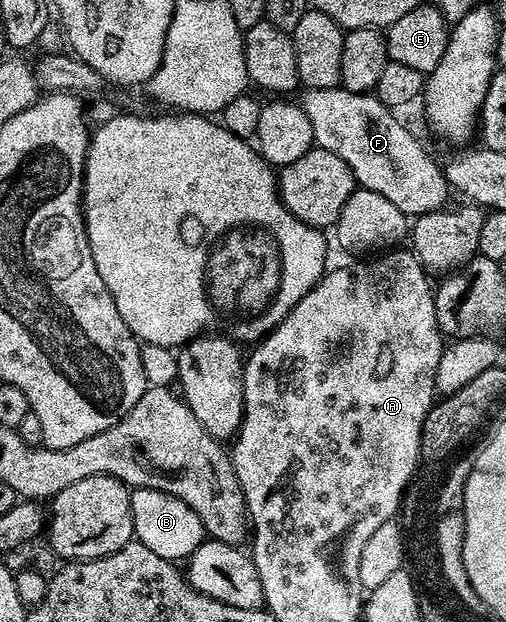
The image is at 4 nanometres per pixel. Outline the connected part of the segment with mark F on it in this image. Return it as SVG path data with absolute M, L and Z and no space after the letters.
M341 86L336 88L308 88L301 93L300 103L304 114L312 122L315 145L324 150L332 150L336 158L344 158L344 162L352 170L355 181L361 187L382 194L392 202L407 218L417 218L426 212L435 212L443 207L452 195L446 173L441 163L437 164L426 153L426 148L397 120L395 113L386 108L378 100L377 95L364 92L349 92Z

